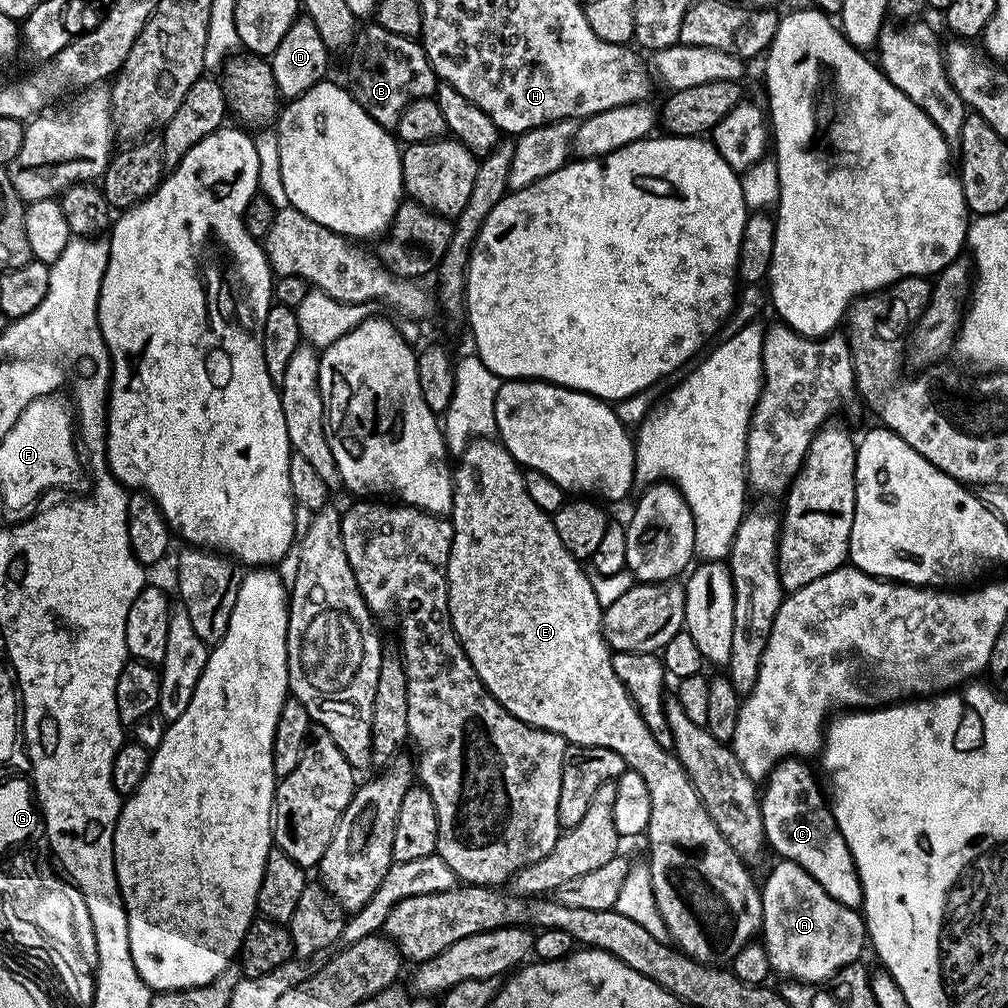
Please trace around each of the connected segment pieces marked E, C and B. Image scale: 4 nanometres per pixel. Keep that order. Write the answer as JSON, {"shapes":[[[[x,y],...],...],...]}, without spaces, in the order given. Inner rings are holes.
{"shapes":[[[[477,438],[459,453],[460,465],[455,465],[452,477],[452,553],[448,559],[448,616],[452,619],[452,629],[456,632],[456,639],[464,647],[464,653],[470,658],[478,678],[486,686],[486,690],[501,704],[514,718],[526,722],[535,728],[541,728],[547,732],[553,732],[562,737],[569,745],[581,744],[582,746],[602,746],[614,750],[624,759],[625,765],[631,771],[642,774],[642,782],[646,782],[646,790],[650,790],[650,822],[646,839],[648,839],[648,873],[652,879],[654,890],[654,902],[658,906],[658,914],[662,914],[662,922],[666,926],[671,943],[677,949],[698,963],[728,966],[732,959],[742,950],[742,946],[753,943],[752,936],[761,931],[764,919],[762,918],[762,902],[760,901],[760,888],[752,881],[748,873],[749,865],[741,860],[738,854],[722,838],[718,826],[710,818],[706,806],[698,798],[686,770],[678,762],[678,758],[669,749],[664,748],[650,734],[650,730],[636,709],[636,703],[630,698],[628,691],[618,682],[618,674],[614,674],[612,665],[612,649],[604,640],[604,631],[600,629],[600,617],[602,606],[596,597],[594,586],[590,582],[585,565],[575,560],[562,546],[562,538],[558,538],[558,530],[554,530],[552,518],[538,506],[534,506],[534,498],[526,494],[524,485],[524,472],[521,465],[517,464],[513,456],[504,449],[503,444],[492,438]]],[[[800,758],[786,759],[763,781],[760,813],[764,819],[767,847],[771,851],[773,848],[779,859],[802,866],[802,870],[806,870],[806,874],[810,874],[810,878],[814,878],[814,882],[818,882],[818,886],[822,886],[822,890],[834,898],[834,902],[859,909],[864,902],[864,891],[860,889],[854,858],[832,817],[825,793],[824,796],[820,793],[811,770],[804,764],[807,763]]],[[[368,23],[357,31],[350,45],[352,61],[348,64],[346,84],[358,106],[362,106],[374,122],[392,130],[410,102],[435,97],[438,77],[419,39],[390,34],[381,24]]]]}

